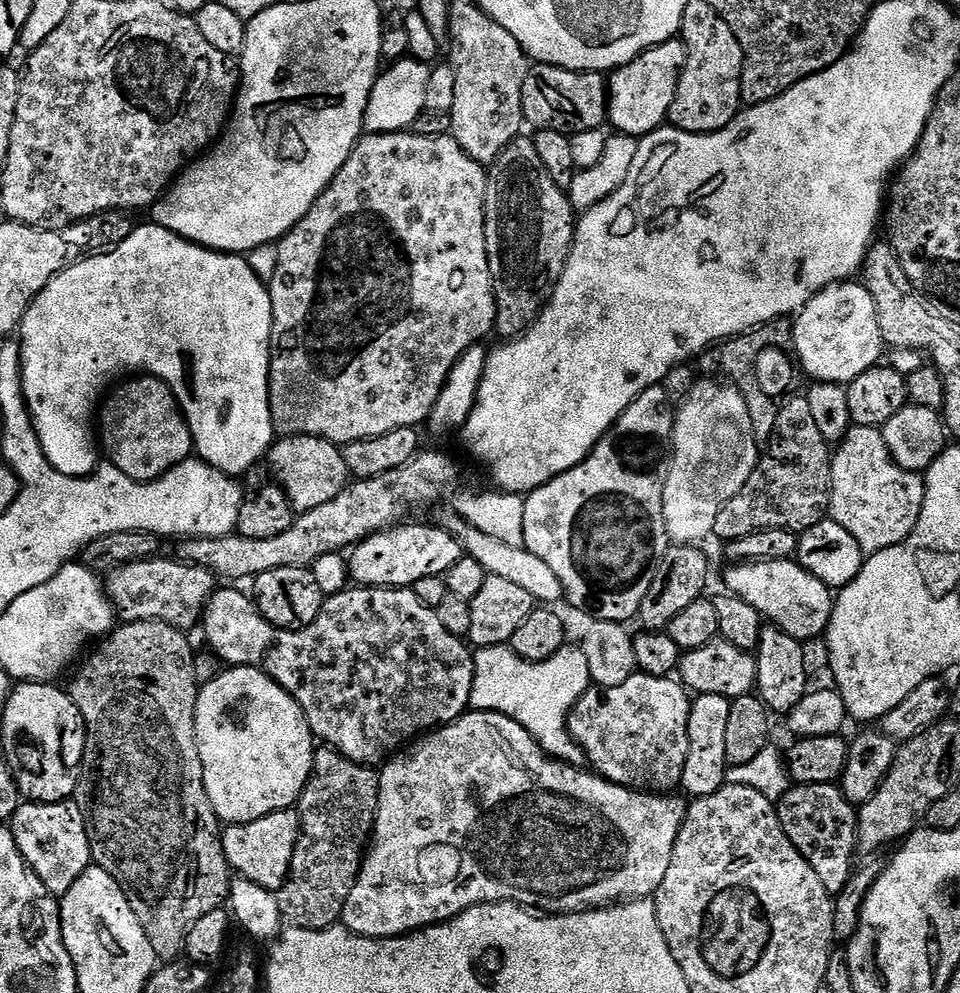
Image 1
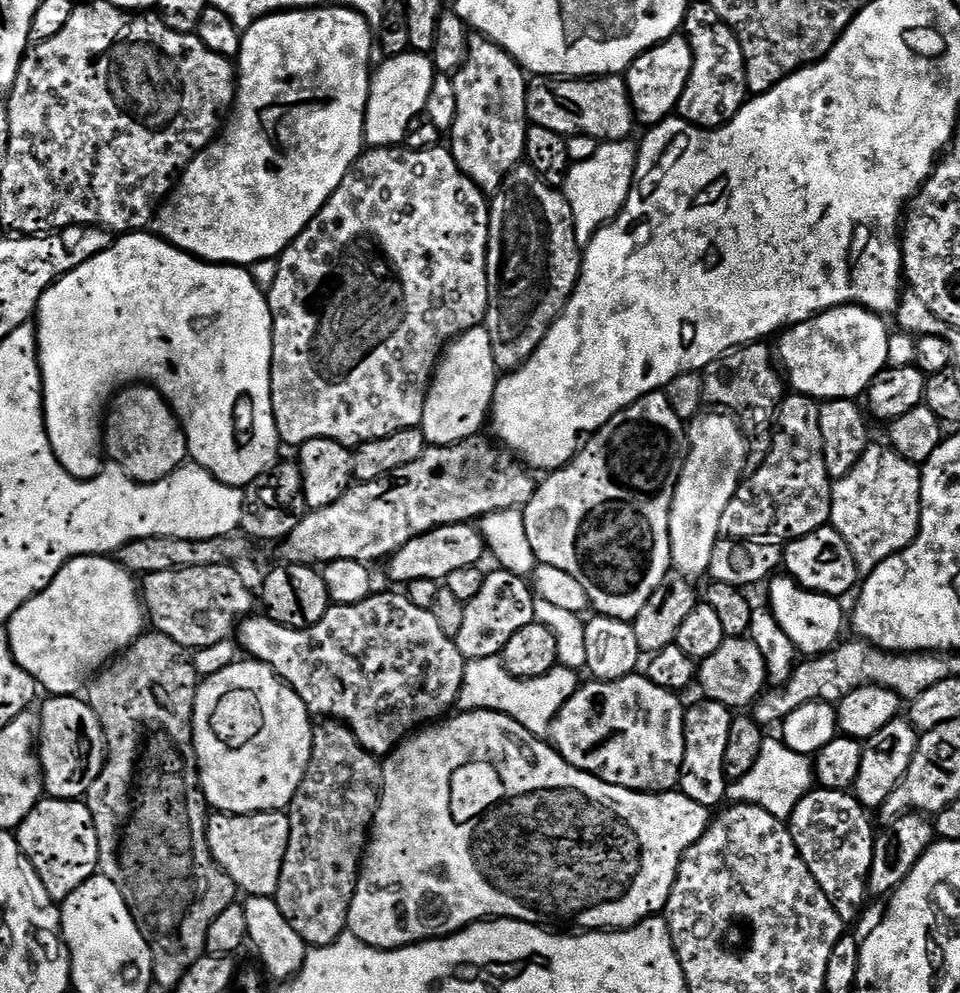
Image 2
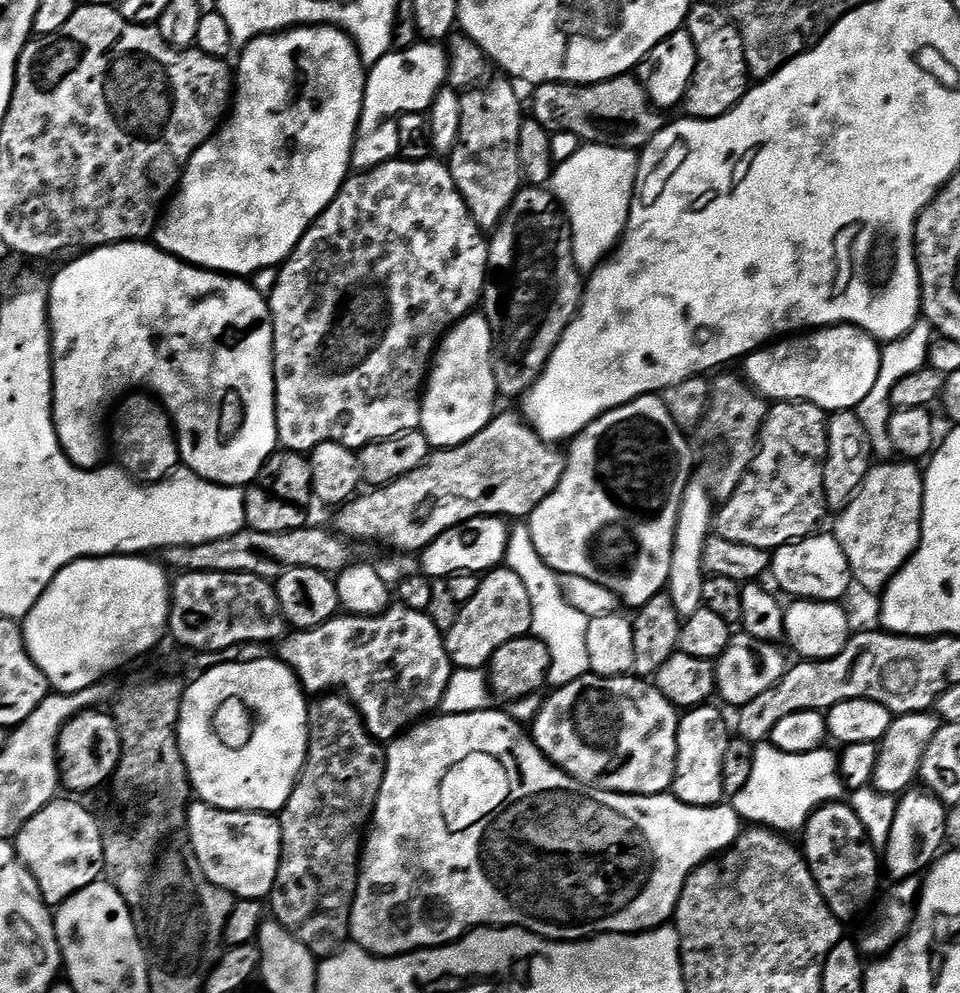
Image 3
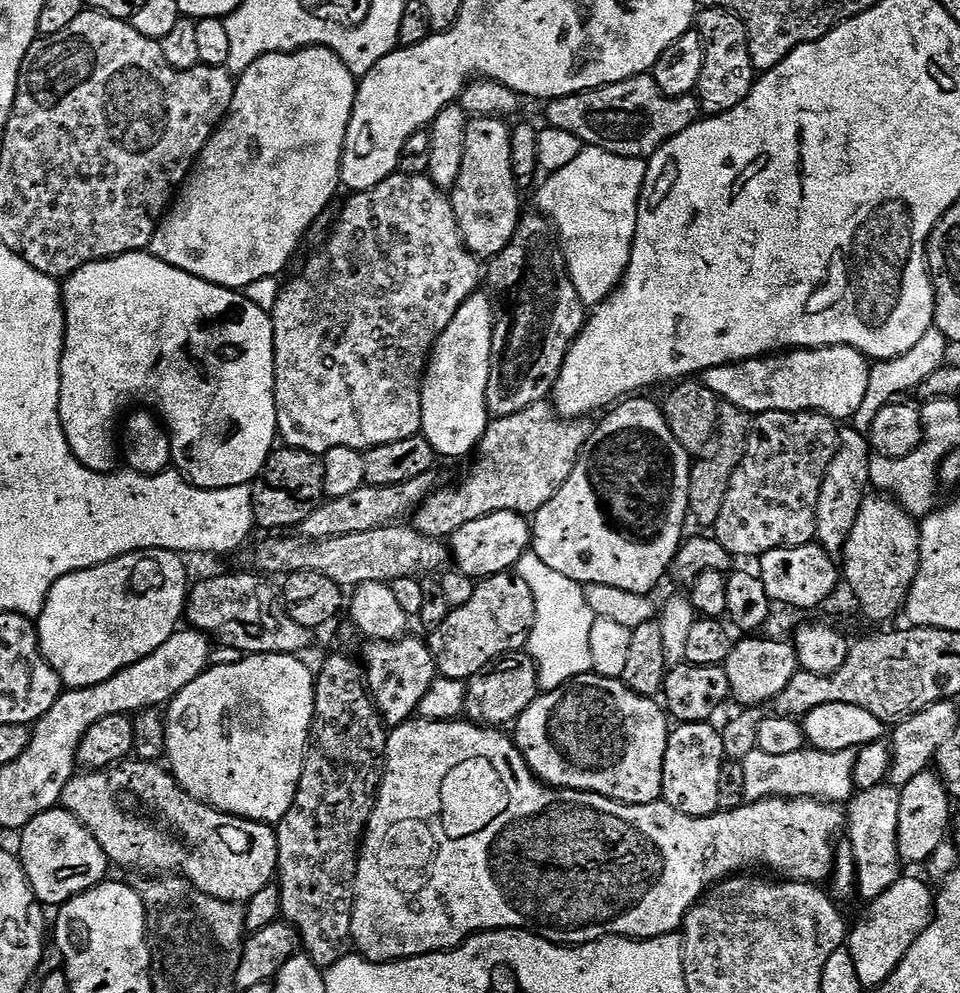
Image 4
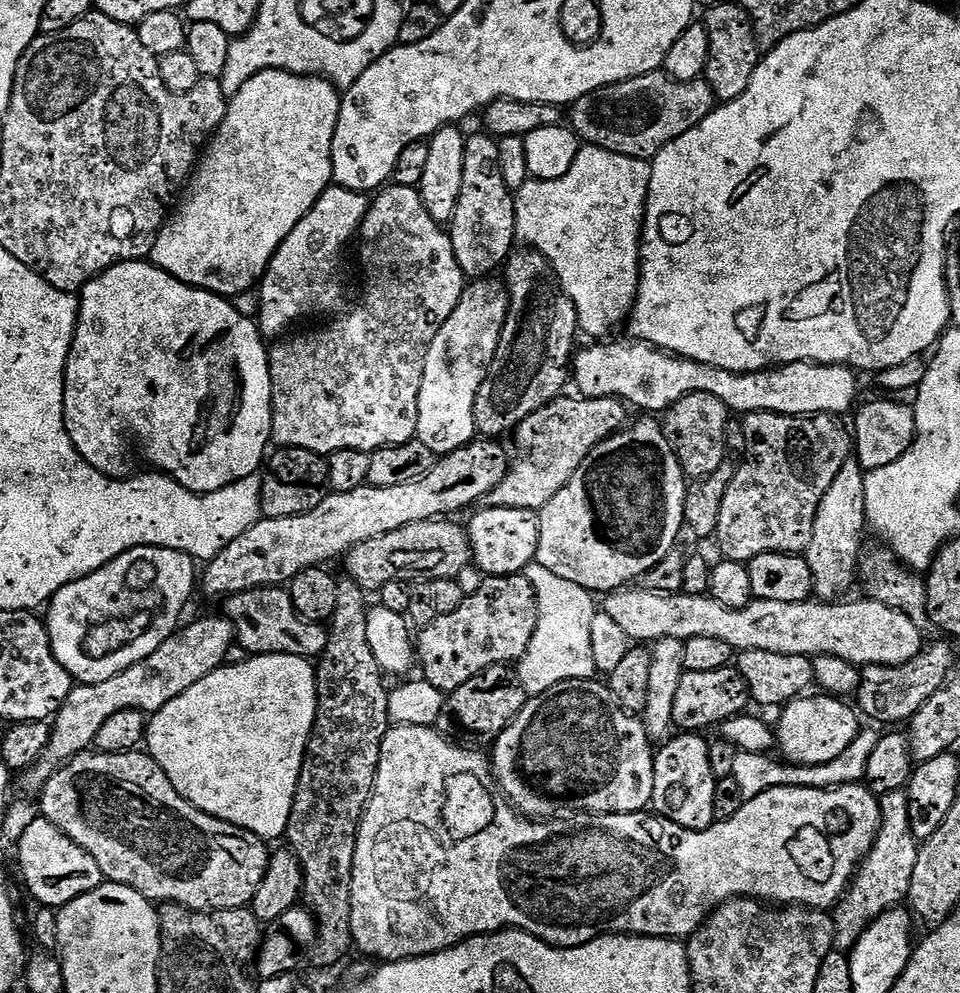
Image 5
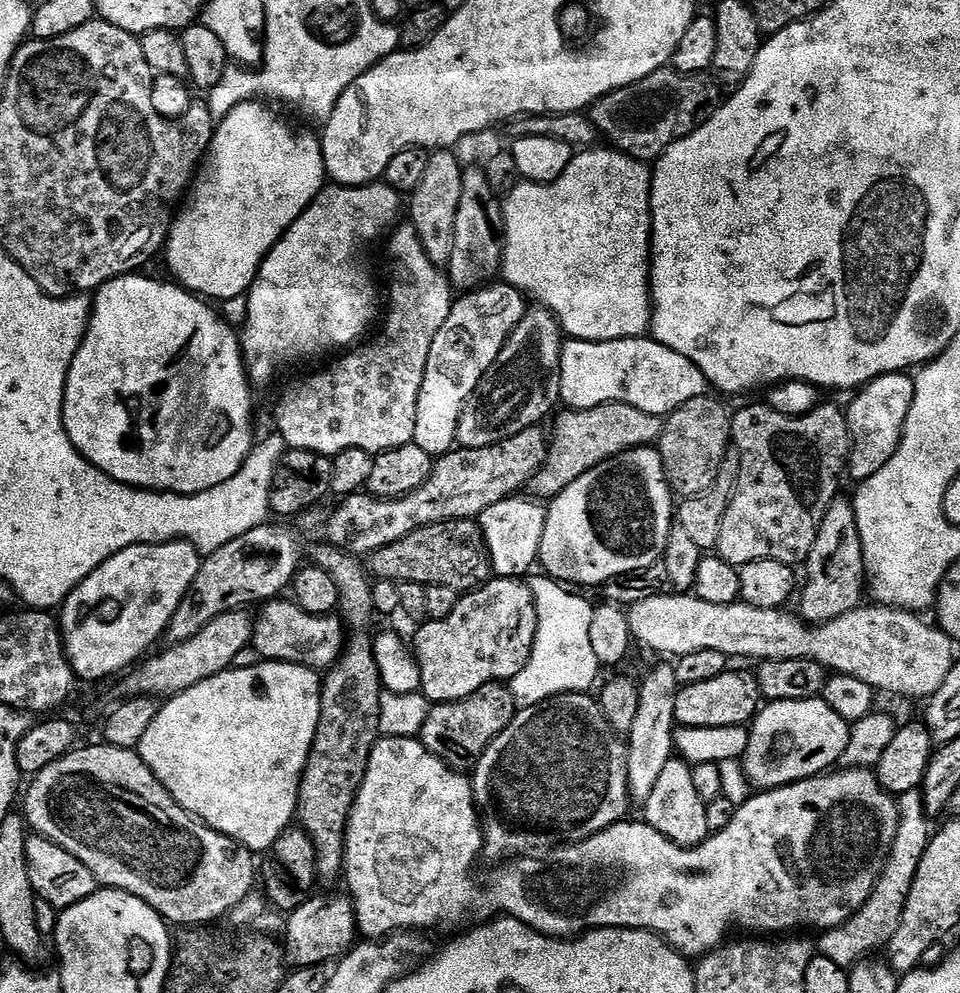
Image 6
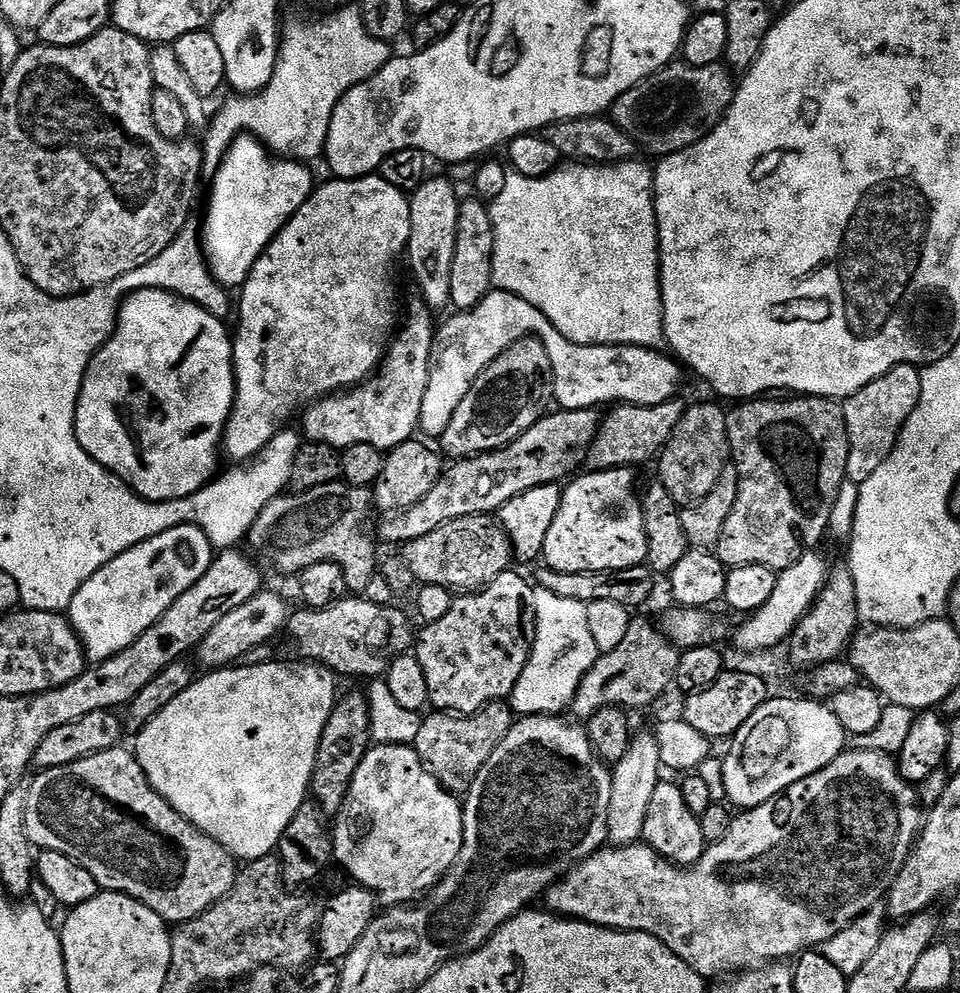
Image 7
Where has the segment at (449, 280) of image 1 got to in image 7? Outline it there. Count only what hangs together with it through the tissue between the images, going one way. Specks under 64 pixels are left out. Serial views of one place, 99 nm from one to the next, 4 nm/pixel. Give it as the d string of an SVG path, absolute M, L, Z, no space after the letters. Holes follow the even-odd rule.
M416 298L408 308L408 317L405 320L403 317L402 327L389 343L375 375L355 388L325 396L323 400L308 405L303 413L303 439L316 446L329 444L335 450L355 444L387 450L413 439L420 426L426 382L430 382L430 354L438 327L437 321L432 321L432 316L433 309L423 299Z

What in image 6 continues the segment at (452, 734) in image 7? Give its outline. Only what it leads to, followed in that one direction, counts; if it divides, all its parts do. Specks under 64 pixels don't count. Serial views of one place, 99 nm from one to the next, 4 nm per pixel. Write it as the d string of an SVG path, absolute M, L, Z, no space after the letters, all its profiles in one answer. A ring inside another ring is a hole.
M497 682L482 686L470 698L458 702L433 704L428 709L428 717L422 726L418 739L424 743L426 750L434 754L443 764L457 770L472 770L480 760L480 755L510 726L515 718L518 705L511 687L507 683Z

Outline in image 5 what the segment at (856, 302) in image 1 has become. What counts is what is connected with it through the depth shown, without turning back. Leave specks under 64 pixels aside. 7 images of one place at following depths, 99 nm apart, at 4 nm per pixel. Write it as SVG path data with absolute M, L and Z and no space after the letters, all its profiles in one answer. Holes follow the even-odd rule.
M596 342L593 348L584 348L575 353L570 365L570 376L576 380L576 388L581 397L593 400L603 396L614 396L627 402L633 409L641 408L644 414L663 414L686 394L714 394L722 398L729 413L773 412L783 416L819 416L821 414L851 413L856 400L857 373L842 364L786 364L775 368L765 368L763 372L730 372L702 362L688 360L685 356L673 356L643 342L632 344L608 344Z

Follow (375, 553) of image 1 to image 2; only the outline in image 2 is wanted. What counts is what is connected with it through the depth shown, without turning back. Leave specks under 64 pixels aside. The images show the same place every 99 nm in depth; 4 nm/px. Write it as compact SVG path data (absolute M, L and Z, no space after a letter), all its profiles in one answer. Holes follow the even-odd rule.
M471 523L447 524L406 542L406 546L402 546L391 556L386 567L389 578L397 580L401 586L416 579L444 582L450 574L454 574L454 570L477 567L483 556L486 556L486 545L483 536L480 535L479 527Z

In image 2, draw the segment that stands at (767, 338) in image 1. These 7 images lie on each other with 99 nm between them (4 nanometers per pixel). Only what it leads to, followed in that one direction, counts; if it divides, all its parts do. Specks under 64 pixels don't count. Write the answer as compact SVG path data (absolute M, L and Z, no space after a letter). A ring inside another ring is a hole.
M757 342L733 348L728 355L714 358L714 362L710 362L710 366L706 366L702 373L705 401L735 416L748 440L748 454L751 463L756 466L763 462L764 455L770 450L776 412L786 392L786 384L781 373L777 367L775 370L772 366L772 360L774 364L773 349L771 352L766 345L767 343Z

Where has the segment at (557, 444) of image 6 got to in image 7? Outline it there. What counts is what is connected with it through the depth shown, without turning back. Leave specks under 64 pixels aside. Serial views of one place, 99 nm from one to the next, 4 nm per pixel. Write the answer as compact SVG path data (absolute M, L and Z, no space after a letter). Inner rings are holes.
M680 398L667 400L653 408L637 404L613 407L609 411L612 413L601 419L600 429L586 450L587 467L593 472L605 472L611 468L632 468L647 460L655 461L663 452L670 434L674 434L674 426L682 422L685 407L685 401L680 401Z

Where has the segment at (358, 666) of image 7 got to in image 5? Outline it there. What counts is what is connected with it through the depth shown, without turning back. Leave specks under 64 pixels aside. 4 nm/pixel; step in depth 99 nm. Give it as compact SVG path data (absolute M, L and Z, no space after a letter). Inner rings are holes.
M283 587L255 588L239 592L223 601L223 615L236 631L235 643L258 656L303 656L318 658L328 645L329 629L324 624L304 620L297 614Z

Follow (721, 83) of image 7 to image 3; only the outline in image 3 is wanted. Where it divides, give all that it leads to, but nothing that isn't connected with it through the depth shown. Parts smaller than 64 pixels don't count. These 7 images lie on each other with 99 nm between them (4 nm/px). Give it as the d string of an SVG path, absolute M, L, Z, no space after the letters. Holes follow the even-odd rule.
M635 75L616 76L612 80L603 80L597 84L538 84L532 96L531 119L537 120L549 133L565 132L574 134L581 142L609 144L615 148L634 148L643 150L664 127L661 109L649 99L643 84Z

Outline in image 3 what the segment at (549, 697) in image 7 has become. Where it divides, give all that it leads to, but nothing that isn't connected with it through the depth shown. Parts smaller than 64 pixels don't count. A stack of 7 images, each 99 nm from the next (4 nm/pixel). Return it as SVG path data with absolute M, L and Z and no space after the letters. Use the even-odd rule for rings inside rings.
M516 522L511 525L504 564L510 570L514 570L514 574L518 574L518 578L522 578L526 591L530 594L531 635L543 642L550 654L548 684L553 689L557 689L589 675L590 650L586 650L588 616L582 614L582 610L574 610L574 606L570 606L566 602L560 586L560 576L545 562L542 554L538 554L538 550L534 546L534 538L530 538L527 523Z

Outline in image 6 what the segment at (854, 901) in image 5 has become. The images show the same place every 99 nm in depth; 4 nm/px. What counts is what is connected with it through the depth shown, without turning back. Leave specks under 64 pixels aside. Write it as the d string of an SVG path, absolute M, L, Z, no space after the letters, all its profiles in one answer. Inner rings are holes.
M915 788L899 796L898 803L900 805L900 829L894 838L892 847L888 850L888 861L870 894L870 898L866 898L864 905L849 920L839 924L837 928L829 928L819 933L819 955L830 958L830 962L834 962L846 970L851 970L860 960L871 957L878 952L876 951L878 948L883 949L887 946L890 938L894 938L894 930L898 930L898 926L902 922L902 910L906 910L906 898L910 894L910 886L914 886L914 878L918 874L922 854L926 854L928 843L931 842L934 835L933 826L928 825L930 817L924 805L924 793L920 788Z

